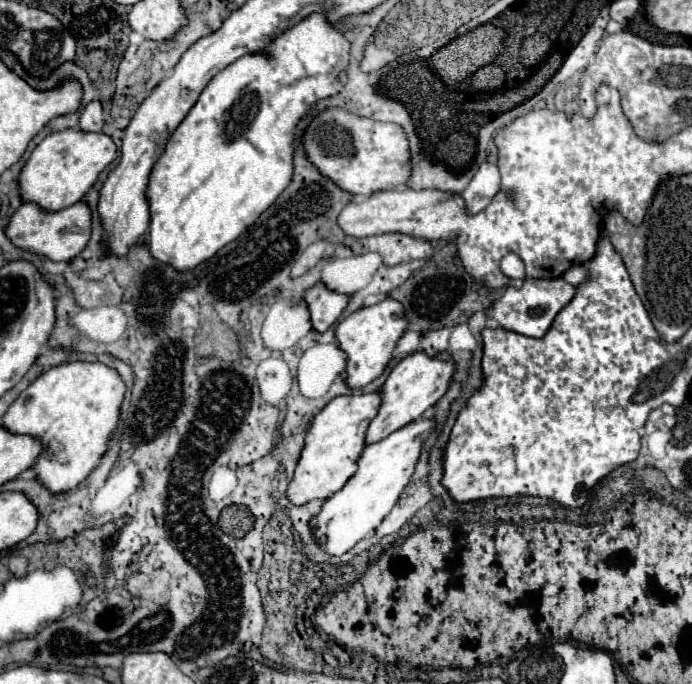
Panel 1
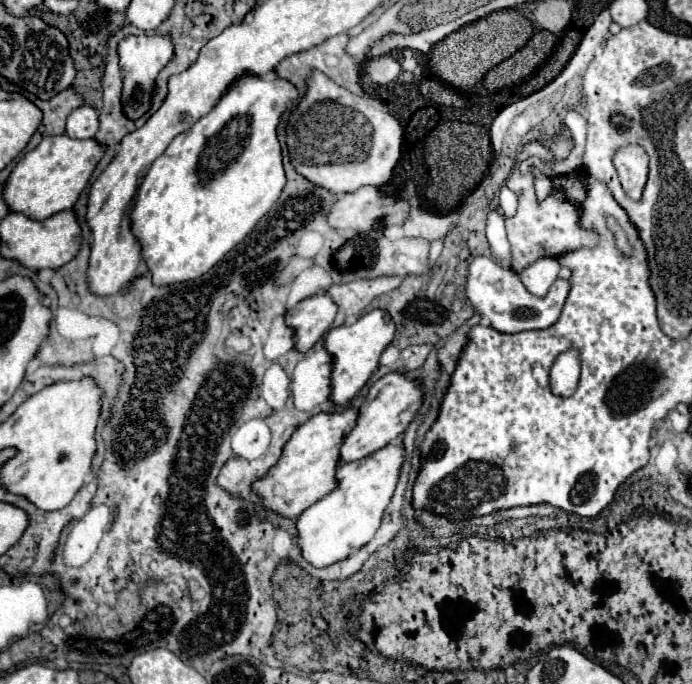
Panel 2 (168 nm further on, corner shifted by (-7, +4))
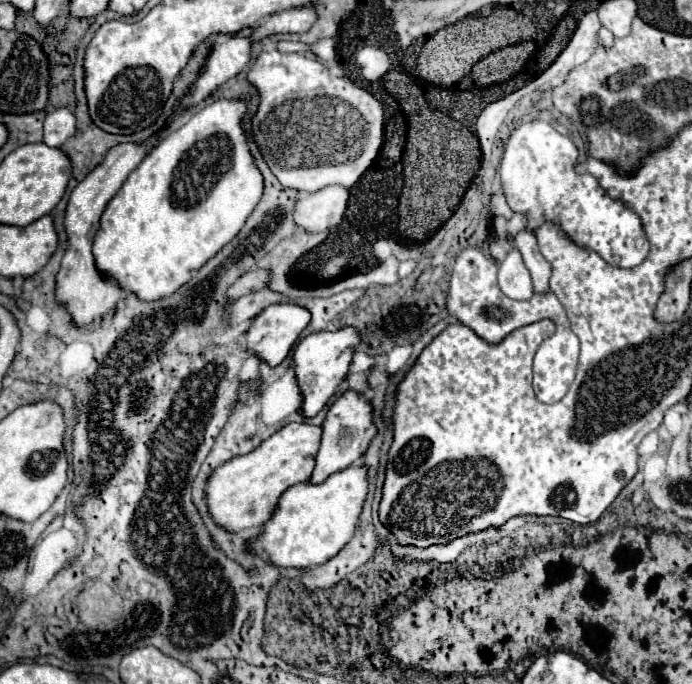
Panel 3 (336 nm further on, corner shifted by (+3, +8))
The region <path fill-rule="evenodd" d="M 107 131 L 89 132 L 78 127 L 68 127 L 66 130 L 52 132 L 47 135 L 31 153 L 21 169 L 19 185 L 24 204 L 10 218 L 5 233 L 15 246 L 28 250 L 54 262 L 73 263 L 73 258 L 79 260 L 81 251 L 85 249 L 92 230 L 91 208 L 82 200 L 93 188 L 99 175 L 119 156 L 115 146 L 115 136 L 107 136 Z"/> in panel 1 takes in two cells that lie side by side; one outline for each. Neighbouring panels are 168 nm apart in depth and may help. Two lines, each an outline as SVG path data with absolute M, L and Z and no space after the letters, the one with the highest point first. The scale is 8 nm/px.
M68 127L66 130L52 132L47 135L31 153L24 167L21 169L19 185L24 202L35 202L41 208L49 212L69 208L72 204L80 202L84 196L93 188L99 179L99 175L119 156L118 147L115 146L115 136L107 136L107 131L89 132L78 127Z
M84 200L55 212L49 212L35 202L24 202L10 218L5 233L15 246L23 250L54 262L64 261L71 264L73 258L76 258L76 261L79 260L81 251L89 242L92 232L91 217L91 208Z

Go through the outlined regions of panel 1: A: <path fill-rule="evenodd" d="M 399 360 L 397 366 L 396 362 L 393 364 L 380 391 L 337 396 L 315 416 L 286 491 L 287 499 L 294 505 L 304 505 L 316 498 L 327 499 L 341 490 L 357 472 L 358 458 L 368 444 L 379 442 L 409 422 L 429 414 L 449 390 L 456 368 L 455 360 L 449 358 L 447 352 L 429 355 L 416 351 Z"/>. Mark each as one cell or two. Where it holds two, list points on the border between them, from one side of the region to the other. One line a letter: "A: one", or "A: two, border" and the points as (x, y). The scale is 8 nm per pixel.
A: two, border (380, 390), (381, 403), (365, 430), (367, 444)

